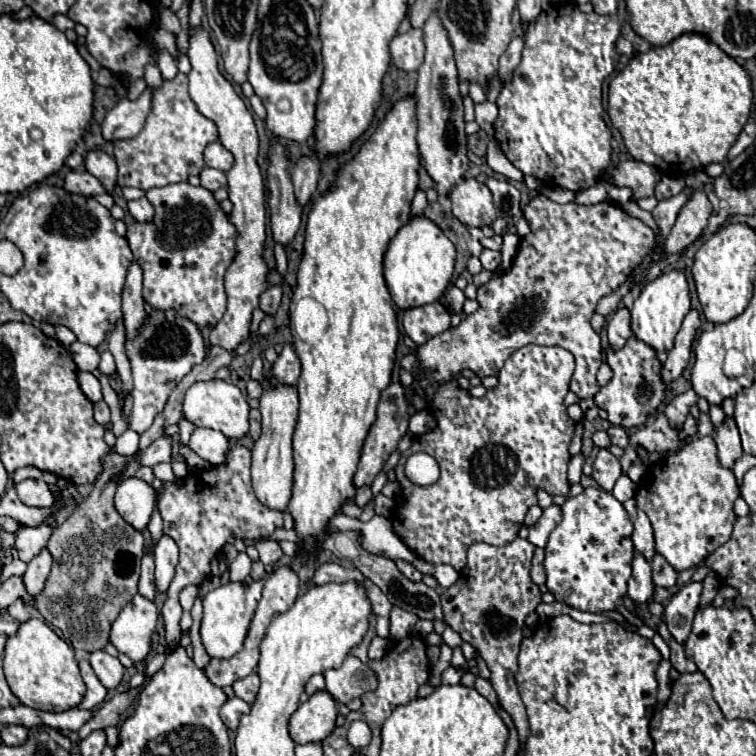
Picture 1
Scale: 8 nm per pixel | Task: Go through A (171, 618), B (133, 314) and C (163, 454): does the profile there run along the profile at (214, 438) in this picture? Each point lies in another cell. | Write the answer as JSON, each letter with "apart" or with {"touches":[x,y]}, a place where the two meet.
{"A":{"touches":[222,461]},"B":"apart","C":"apart"}

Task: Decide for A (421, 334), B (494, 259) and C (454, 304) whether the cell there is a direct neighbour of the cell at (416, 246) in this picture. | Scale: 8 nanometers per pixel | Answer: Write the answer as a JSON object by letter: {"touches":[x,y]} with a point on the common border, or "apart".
{"A":{"touches":[423,305]},"B":"apart","C":{"touches":[445,292]}}

